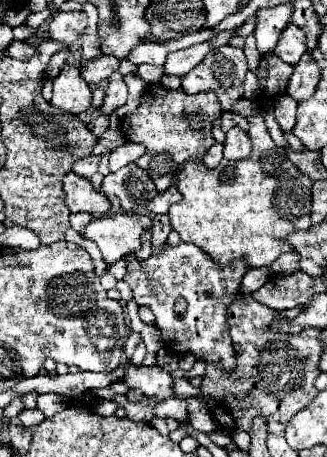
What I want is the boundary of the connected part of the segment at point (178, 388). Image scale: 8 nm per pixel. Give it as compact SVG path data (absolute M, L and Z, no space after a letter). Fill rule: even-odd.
M183 377L173 379L171 391L173 391L173 397L183 397L183 399L193 397L193 395L198 396L200 393L199 387L191 387L191 383L187 379L183 379Z

